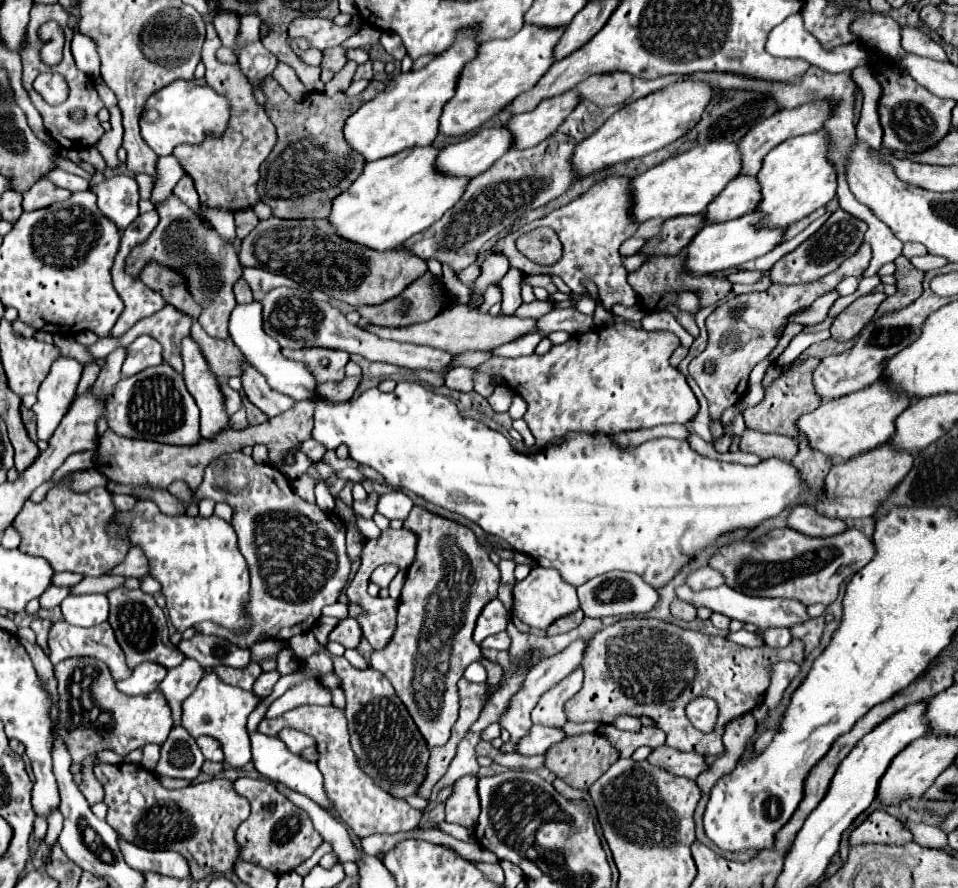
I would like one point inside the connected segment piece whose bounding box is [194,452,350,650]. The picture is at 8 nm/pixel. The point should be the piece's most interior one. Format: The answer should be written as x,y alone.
297,555

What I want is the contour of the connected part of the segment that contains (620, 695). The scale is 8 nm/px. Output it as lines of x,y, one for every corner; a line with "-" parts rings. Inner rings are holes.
622,618
596,632
590,640
588,654
582,662
584,686
564,704
564,712
568,722
574,724
614,724
622,714
648,716
666,732
666,746
680,752
720,756
724,754
722,734
726,724
764,702
764,692
770,684
770,668
782,660
802,664
802,640
792,640
786,648
776,650
768,646
746,648
722,636
706,636
656,618
-
696,694
708,694
718,702
720,714
712,734
700,734
700,730
686,720
684,706
696,698

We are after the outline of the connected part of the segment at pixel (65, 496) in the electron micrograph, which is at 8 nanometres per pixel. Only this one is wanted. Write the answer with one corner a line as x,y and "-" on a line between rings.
68,474
60,486
48,490
40,504
30,500
24,504
22,512
12,522
22,536
20,550
48,560
56,572
66,570
84,576
102,576
122,562
130,546
122,538
108,538
106,534
106,522
116,512
110,492
106,488
72,492
70,482
72,474

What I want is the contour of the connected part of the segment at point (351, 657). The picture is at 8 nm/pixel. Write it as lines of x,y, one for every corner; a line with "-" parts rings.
346,650
344,658
354,666
354,668
368,668
368,660
364,660
364,656
358,650

